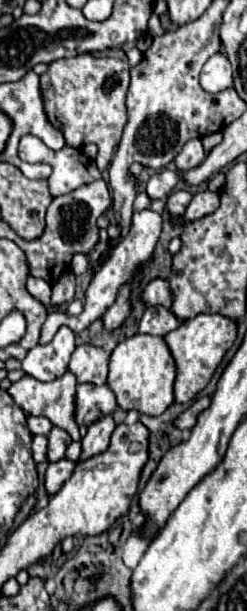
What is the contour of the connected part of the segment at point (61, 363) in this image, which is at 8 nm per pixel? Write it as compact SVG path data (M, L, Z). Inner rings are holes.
M61 326L49 344L35 346L29 350L23 360L23 372L43 382L55 380L67 372L67 364L73 350L73 332L67 326Z

